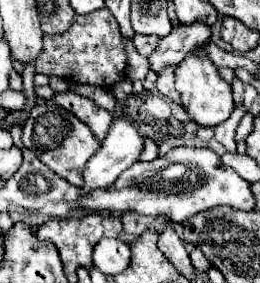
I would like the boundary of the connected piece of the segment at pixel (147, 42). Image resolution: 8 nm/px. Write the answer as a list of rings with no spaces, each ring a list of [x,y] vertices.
[[[139,33],[133,35],[133,45],[137,47],[137,51],[139,51],[143,57],[151,55],[151,51],[155,49],[155,43],[157,43],[157,41],[159,41],[159,37],[155,37],[155,35],[139,35]]]

